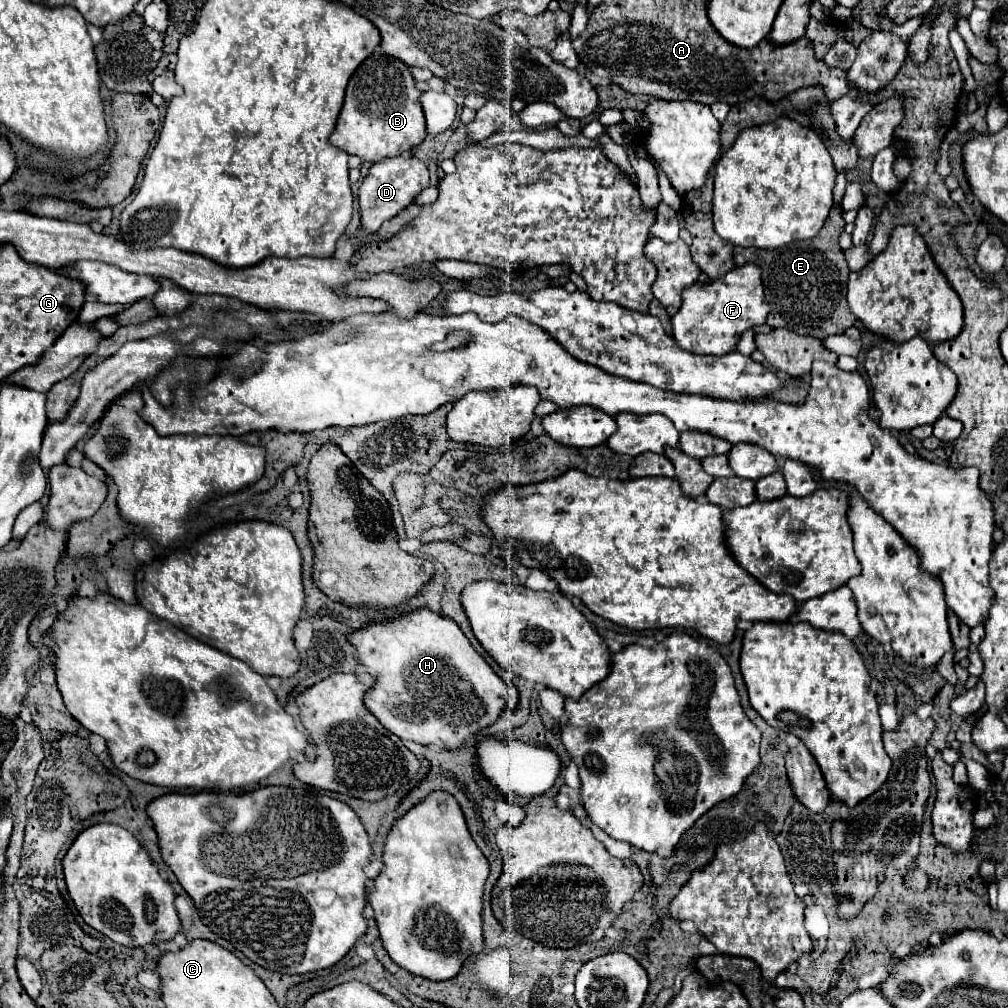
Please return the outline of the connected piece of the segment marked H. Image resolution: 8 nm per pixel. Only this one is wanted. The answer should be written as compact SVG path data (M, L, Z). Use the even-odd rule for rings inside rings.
M418 609L414 613L394 617L388 623L364 627L350 635L350 643L356 647L360 663L366 665L368 673L376 679L376 685L364 695L366 707L402 741L436 745L454 751L462 747L470 735L496 723L506 711L506 683L470 645L452 619L436 615L430 609Z

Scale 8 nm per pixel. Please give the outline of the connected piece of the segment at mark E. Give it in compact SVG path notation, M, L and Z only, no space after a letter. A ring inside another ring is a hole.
M840 207L830 211L830 219L824 223L822 231L808 239L790 243L782 249L734 249L736 265L758 263L762 267L762 281L766 291L766 301L770 303L768 325L772 329L788 329L798 335L810 335L814 339L824 339L828 335L842 335L852 327L858 317L846 305L846 283L848 283L848 265L838 245L838 235L844 231L844 219Z

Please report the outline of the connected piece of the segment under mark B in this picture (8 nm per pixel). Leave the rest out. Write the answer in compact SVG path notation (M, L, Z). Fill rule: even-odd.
M372 53L360 63L346 87L344 107L340 111L330 143L358 155L370 163L386 157L396 157L402 151L414 149L426 137L424 113L420 105L420 91L414 85L410 67L386 53Z

